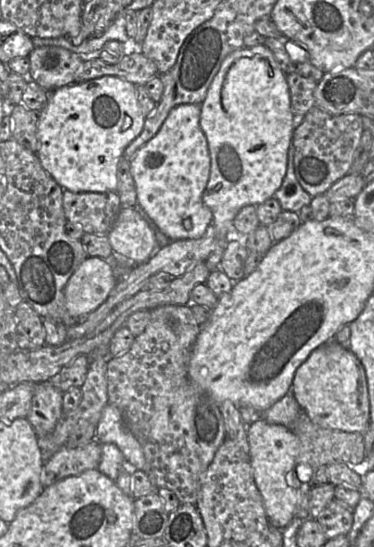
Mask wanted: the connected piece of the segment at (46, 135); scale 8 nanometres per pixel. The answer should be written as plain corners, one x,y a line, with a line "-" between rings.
102,76
60,87
49,92
48,101
38,113
36,153
43,169
63,190
73,193
116,192
117,168
126,147
143,130
145,116
137,100
136,85
115,76

